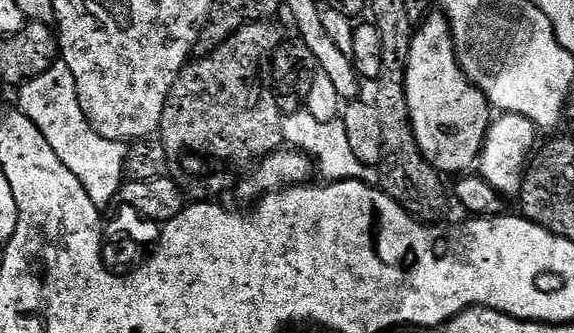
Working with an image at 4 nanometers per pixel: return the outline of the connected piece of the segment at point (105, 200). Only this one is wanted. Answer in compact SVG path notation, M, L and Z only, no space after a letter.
M57 62L46 73L21 85L18 93L21 112L42 131L48 146L56 150L60 162L64 162L64 166L80 178L84 190L88 190L88 198L92 198L99 210L106 210L110 203L113 205L124 183L127 145L104 138L86 121L76 94L72 70L68 70L66 64Z

